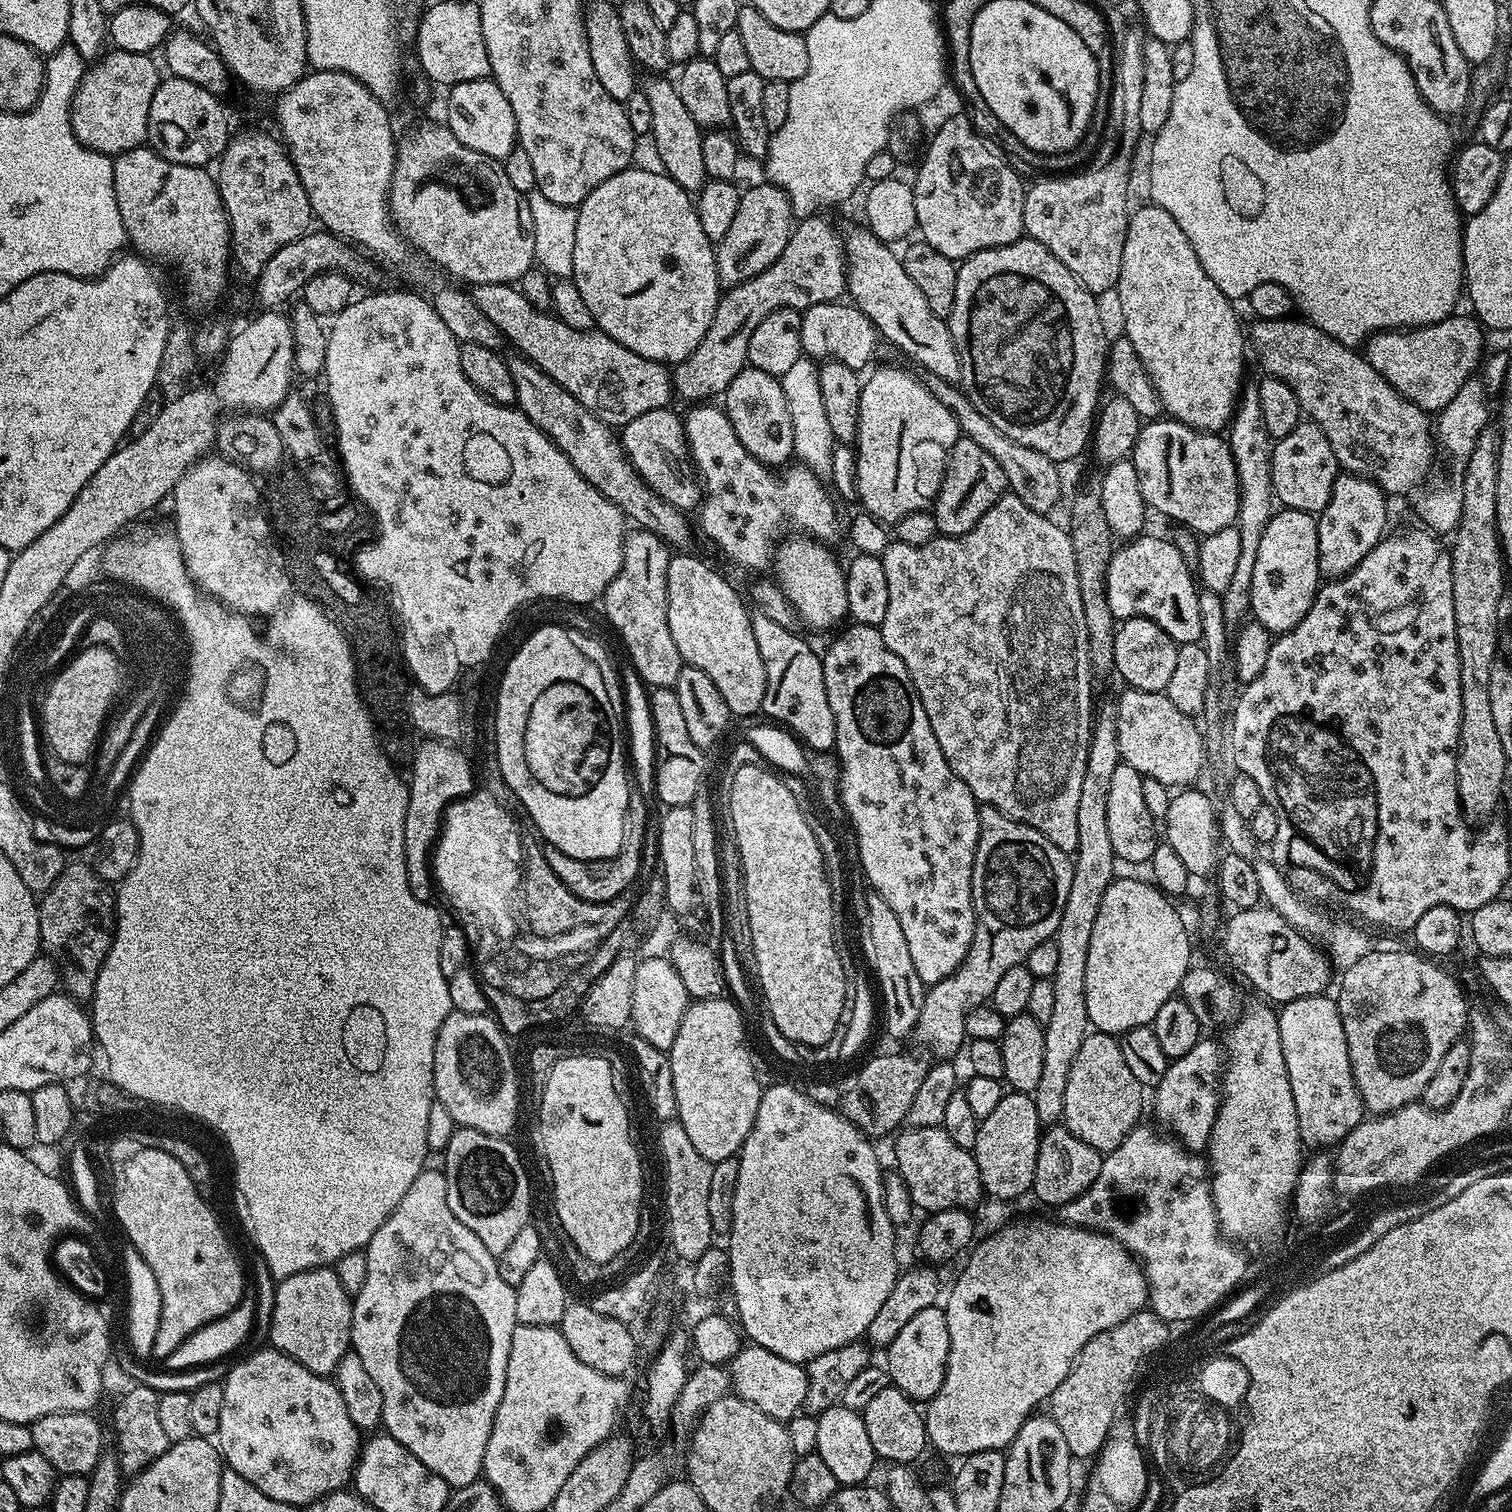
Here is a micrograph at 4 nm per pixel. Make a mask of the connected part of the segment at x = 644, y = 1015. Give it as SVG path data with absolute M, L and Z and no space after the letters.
M667 955L648 956L637 963L634 970L634 1003L630 1005L630 1028L637 1037L650 1042L660 1051L668 1052L674 1046L674 1038L678 1038L678 1026L682 1026L682 1014L686 1014L689 1003L686 986L682 986L682 978L678 978L678 970L674 970Z

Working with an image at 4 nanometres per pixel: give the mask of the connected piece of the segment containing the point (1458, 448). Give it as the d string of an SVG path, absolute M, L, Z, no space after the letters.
M1472 377L1465 382L1457 394L1443 408L1436 418L1436 436L1452 458L1452 470L1440 486L1434 486L1417 491L1414 495L1414 510L1420 521L1430 532L1455 533L1461 522L1462 506L1464 505L1464 470L1469 462L1473 446L1480 436L1481 430L1489 425L1488 408L1486 406L1488 394L1484 383L1479 377Z

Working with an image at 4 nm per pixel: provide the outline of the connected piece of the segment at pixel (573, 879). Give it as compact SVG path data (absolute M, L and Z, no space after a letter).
M640 798L633 799L630 804L630 819L624 826L624 845L620 847L620 853L609 860L579 860L570 858L570 854L562 854L558 846L547 845L543 849L546 862L558 876L571 894L576 895L586 902L610 903L617 901L625 895L624 892L636 880L640 872L640 855L644 852L644 827L648 824L648 808L645 801Z

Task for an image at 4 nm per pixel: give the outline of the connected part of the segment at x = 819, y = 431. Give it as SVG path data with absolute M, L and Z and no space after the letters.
M801 356L798 362L790 366L790 370L780 378L788 410L792 418L794 430L795 457L817 476L824 478L832 472L832 452L836 441L830 422L827 421L826 410L823 409L822 392L817 378L817 363L811 357Z

